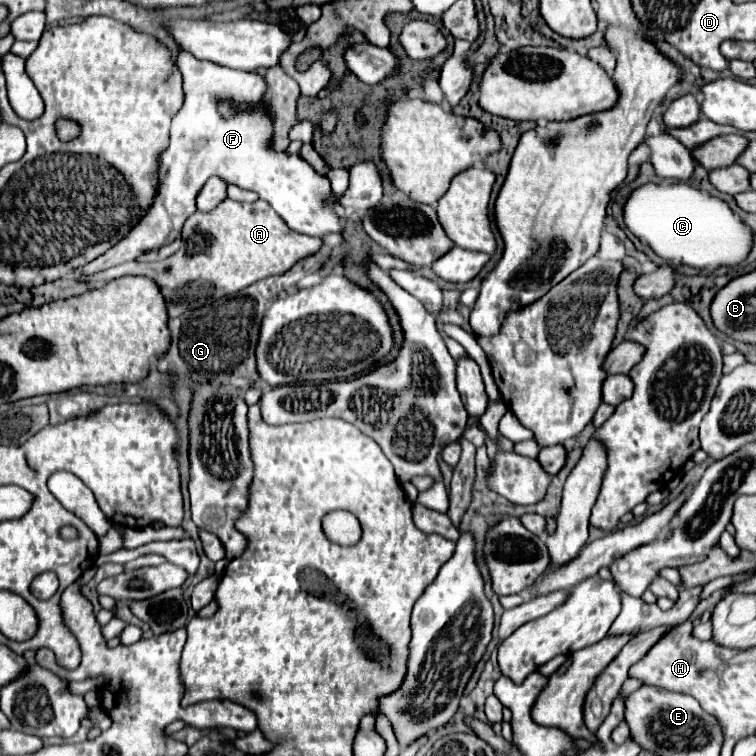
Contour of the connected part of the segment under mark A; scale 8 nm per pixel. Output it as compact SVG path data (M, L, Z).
M228 186L228 198L232 198L232 200L224 200L212 212L196 210L186 220L186 224L182 228L182 238L184 238L182 248L174 256L170 256L162 262L138 262L140 266L134 270L134 274L152 276L156 280L156 284L160 286L160 290L168 302L170 318L180 316L184 312L192 312L206 304L212 304L214 300L218 300L222 296L236 294L242 288L248 288L250 284L262 280L262 278L280 276L280 274L288 272L298 260L318 252L322 246L322 238L292 232L284 224L284 220L280 220L280 216L276 216L276 212L272 212L270 204L256 202L258 196L254 192L248 192L248 190L242 190L236 186Z

